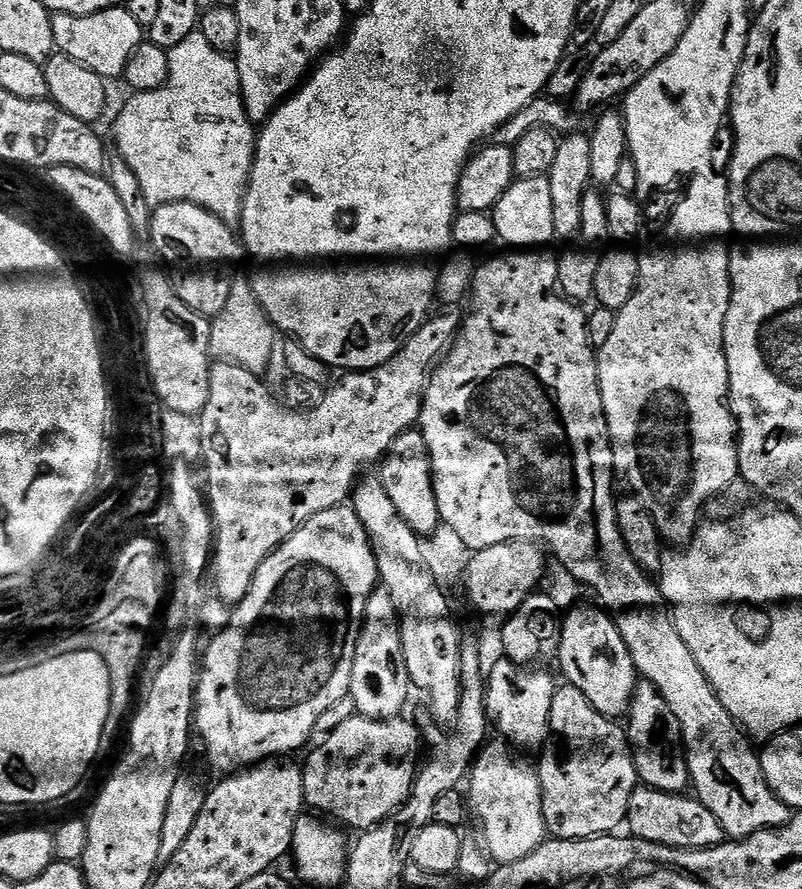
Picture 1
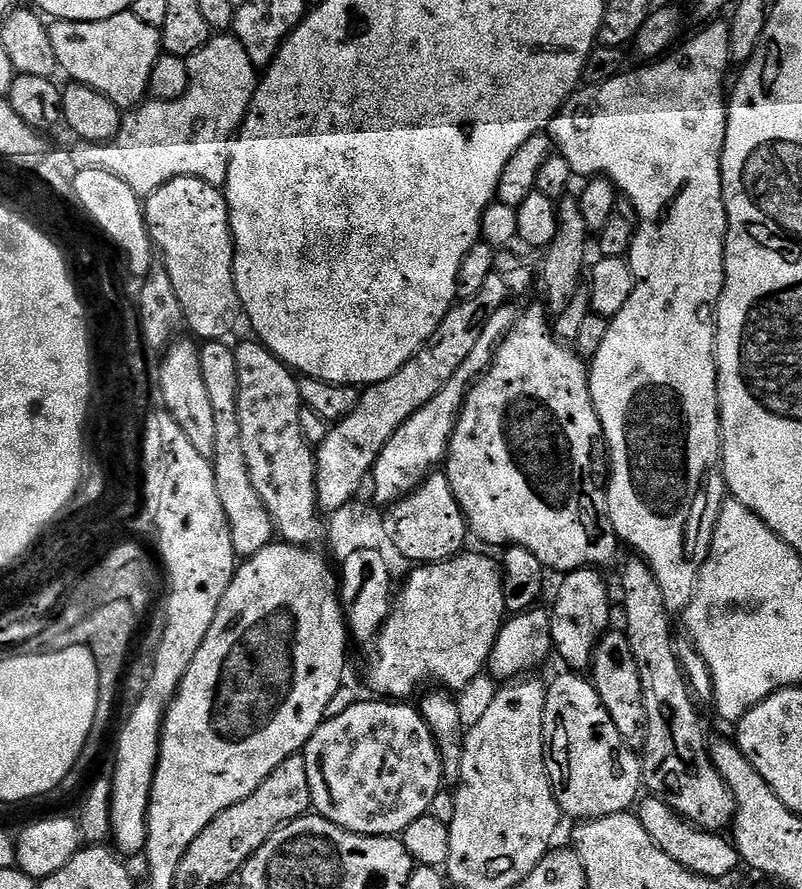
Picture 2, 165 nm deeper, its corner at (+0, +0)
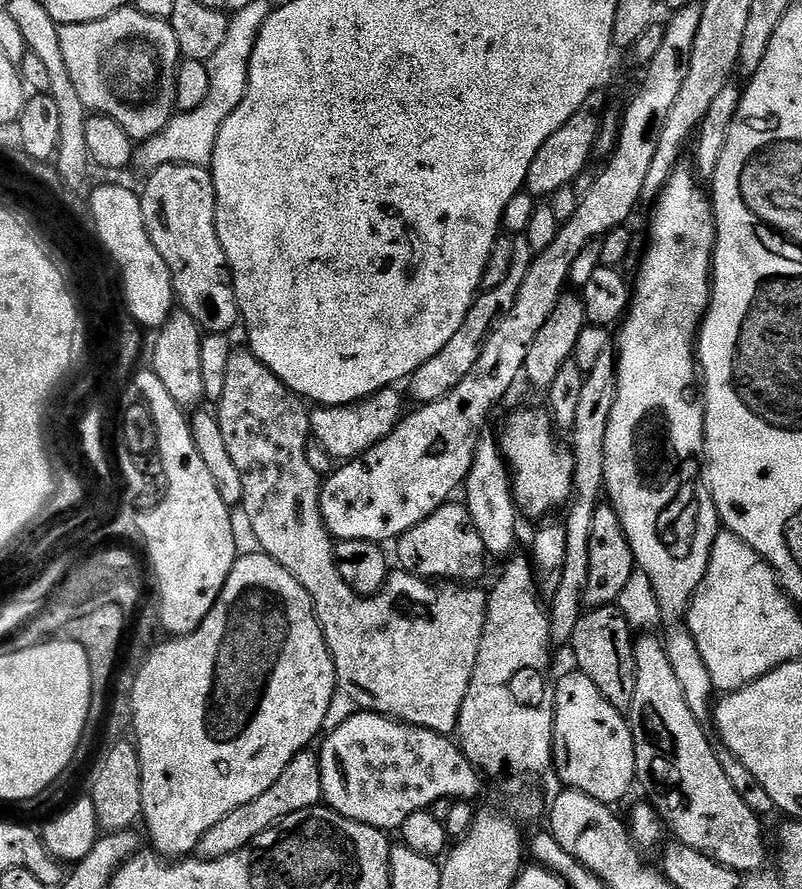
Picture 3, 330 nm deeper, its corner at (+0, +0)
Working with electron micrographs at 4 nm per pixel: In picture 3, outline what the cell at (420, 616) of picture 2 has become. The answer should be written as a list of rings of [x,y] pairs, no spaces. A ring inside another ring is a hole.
[[[237,347],[230,354],[230,362],[226,362],[226,384],[222,386],[222,398],[214,408],[214,415],[218,426],[222,428],[222,438],[226,441],[226,451],[230,453],[230,458],[234,458],[234,467],[238,469],[238,474],[242,478],[242,498],[244,499],[242,511],[248,519],[248,528],[252,531],[252,536],[257,540],[259,551],[264,555],[274,558],[278,566],[282,566],[294,577],[306,590],[306,594],[312,599],[312,609],[316,611],[316,621],[322,634],[326,646],[332,655],[334,670],[336,671],[336,687],[339,691],[350,694],[354,698],[357,709],[366,712],[376,712],[379,716],[388,716],[392,720],[398,720],[402,724],[413,724],[415,728],[425,728],[431,732],[436,732],[440,736],[451,737],[457,731],[460,722],[460,711],[462,702],[470,690],[470,678],[474,674],[474,666],[478,658],[478,646],[482,638],[484,629],[484,618],[488,609],[488,597],[482,591],[475,592],[468,586],[436,586],[431,588],[427,579],[421,578],[408,570],[396,570],[389,575],[388,579],[380,587],[380,591],[373,596],[359,596],[349,584],[338,574],[336,565],[336,553],[333,545],[320,544],[320,540],[329,539],[328,528],[324,525],[322,510],[320,509],[320,490],[322,487],[322,477],[310,467],[310,462],[306,462],[306,450],[310,436],[308,418],[310,408],[307,403],[296,393],[290,391],[274,373],[269,370],[261,360],[253,354],[247,347]]]

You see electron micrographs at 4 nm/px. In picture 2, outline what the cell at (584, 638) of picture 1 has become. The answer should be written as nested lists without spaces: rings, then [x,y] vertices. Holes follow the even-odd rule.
[[[580,568],[577,572],[567,573],[556,592],[556,605],[550,608],[552,647],[555,655],[560,655],[572,670],[591,669],[594,650],[610,628],[608,615],[612,612],[612,604],[608,601],[608,584],[600,574],[595,568]]]

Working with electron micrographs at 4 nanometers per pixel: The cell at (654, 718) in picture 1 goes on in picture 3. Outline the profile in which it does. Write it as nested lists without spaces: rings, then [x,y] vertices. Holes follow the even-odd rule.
[[[619,607],[593,608],[585,611],[574,626],[570,649],[576,655],[575,667],[598,686],[610,706],[627,710],[634,698],[634,632]]]

